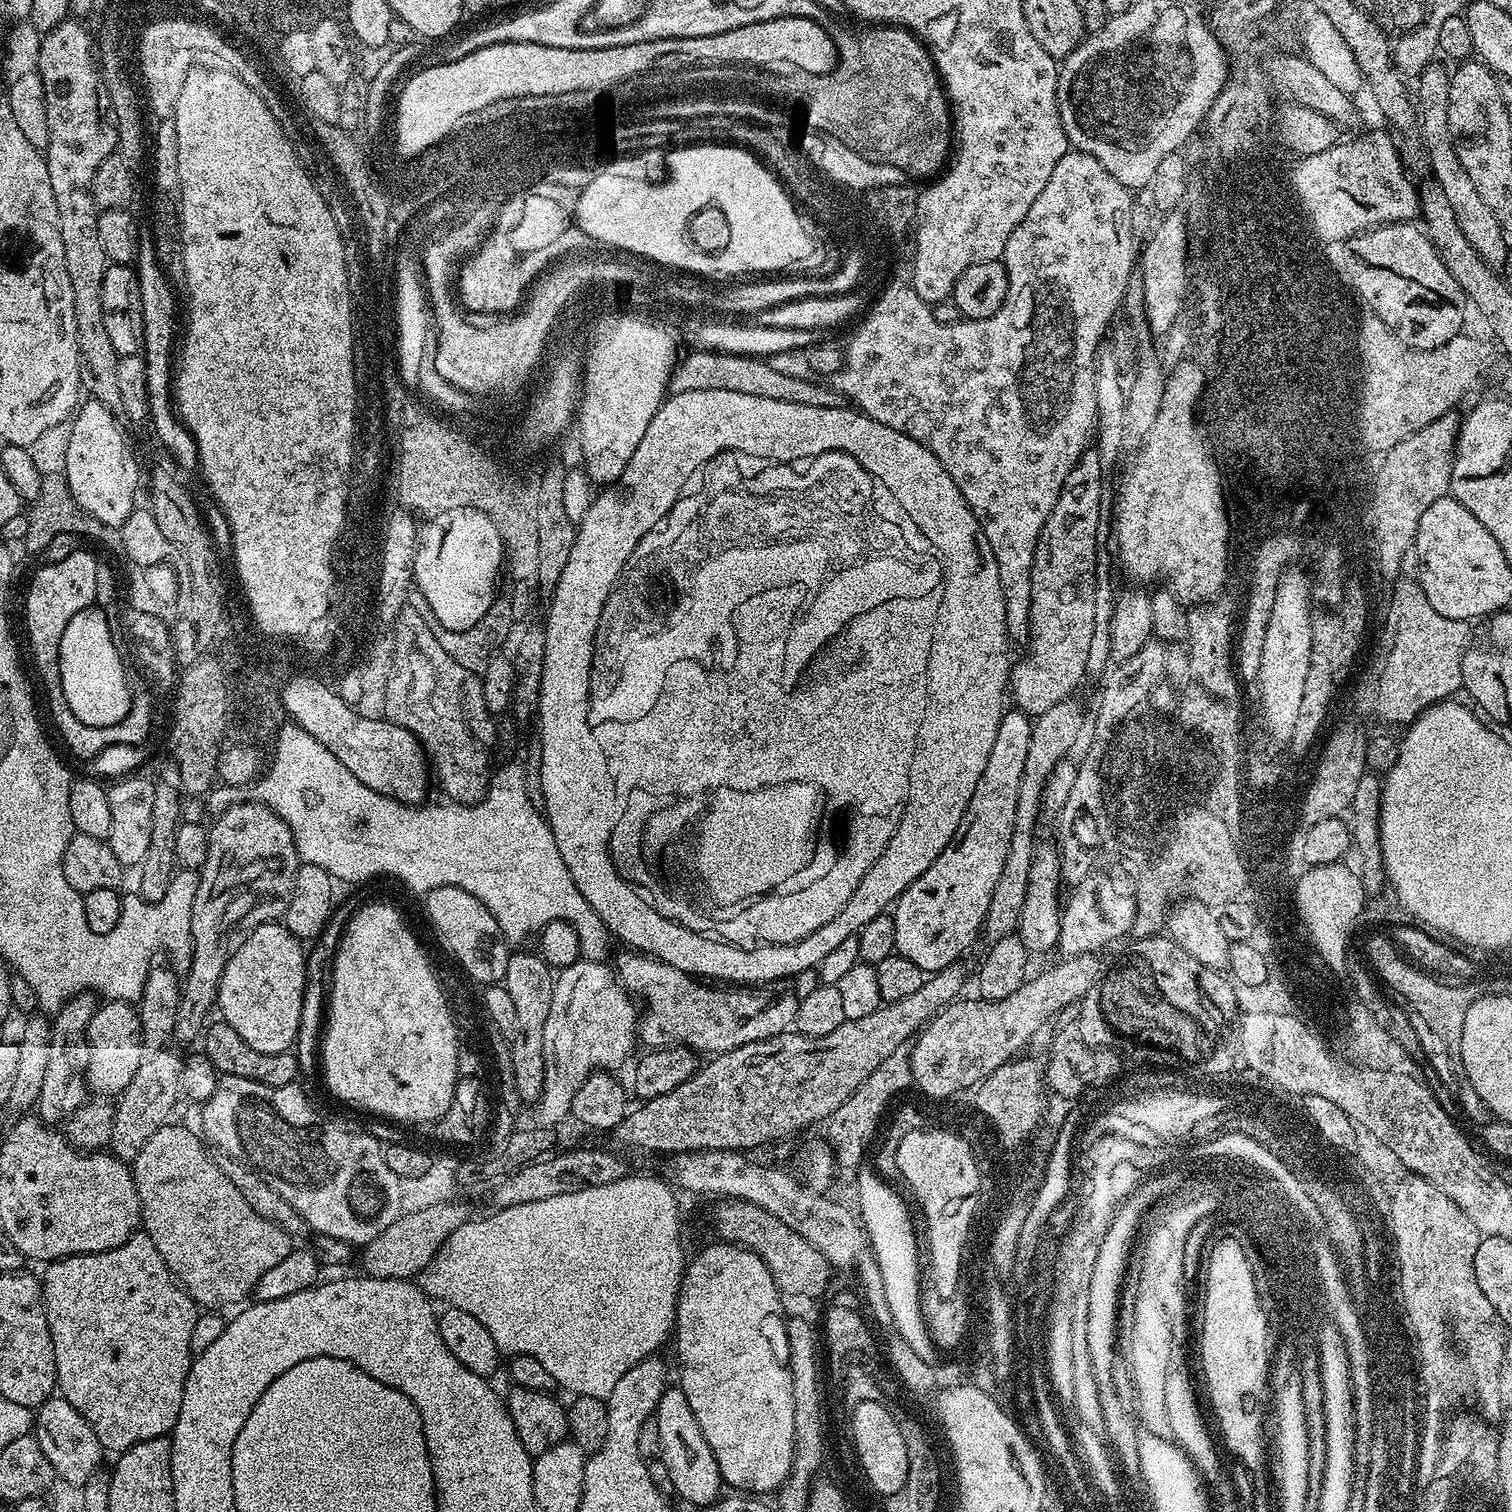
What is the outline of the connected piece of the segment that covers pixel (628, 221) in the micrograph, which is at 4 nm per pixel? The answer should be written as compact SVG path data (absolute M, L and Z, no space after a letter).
M696 142L691 146L676 146L667 153L668 156L668 180L660 180L655 184L652 180L639 180L636 176L619 176L618 173L612 172L612 170L606 170L598 178L594 178L589 185L584 188L579 189L578 195L576 197L576 215L575 223L580 226L581 230L585 232L592 240L601 240L604 244L609 244L612 248L621 248L624 252L633 252L636 256L645 256L648 260L653 260L656 264L669 264L670 267L676 268L680 264L680 268L684 272L697 272L700 276L740 276L743 272L768 272L764 274L780 274L784 267L789 267L794 265L794 254L802 254L804 249L804 243L802 242L802 234L800 232L800 224L792 216L792 207L784 201L784 192L780 188L776 188L775 182L770 178L773 171L760 159L759 156L753 154L749 149L743 146L733 146L728 142Z

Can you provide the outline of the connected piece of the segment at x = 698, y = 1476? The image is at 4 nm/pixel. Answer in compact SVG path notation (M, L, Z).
M679 1386L665 1387L654 1419L658 1426L659 1459L664 1460L666 1470L670 1470L670 1482L674 1482L675 1495L693 1506L712 1504L721 1495L720 1467L706 1438L702 1438L698 1418L694 1418L694 1410L690 1410L690 1402L686 1402L686 1394L682 1394Z

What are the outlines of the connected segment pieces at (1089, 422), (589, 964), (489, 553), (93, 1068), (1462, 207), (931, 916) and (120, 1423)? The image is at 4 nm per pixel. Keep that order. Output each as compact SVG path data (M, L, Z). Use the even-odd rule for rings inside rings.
M1070 150L1060 159L1058 166L1054 166L1054 171L1050 174L1050 182L1046 182L1046 187L1042 190L1042 194L1038 194L1038 198L1034 198L1034 206L1030 206L1030 210L1026 214L1026 218L1022 218L1022 222L1014 230L1014 234L1010 234L1010 238L1004 247L1004 255L1002 263L1005 272L1008 275L1008 289L1006 290L1005 300L1000 304L1000 308L996 313L991 314L988 318L978 318L970 320L962 318L957 324L939 324L931 314L929 305L925 304L922 298L918 298L918 294L914 290L908 290L906 285L891 284L887 285L887 289L876 300L876 305L868 312L868 317L857 326L852 332L852 337L848 340L848 349L845 347L842 352L842 363L835 376L831 377L831 387L835 388L840 393L841 397L849 405L855 406L859 411L864 412L871 420L882 422L882 426L890 426L890 430L898 430L904 432L910 438L914 438L914 442L918 442L922 446L926 446L926 450L930 450L930 454L934 454L934 458L938 458L938 462L946 470L946 474L950 474L952 483L958 486L958 490L962 490L962 498L966 498L966 502L970 506L970 510L974 514L974 518L978 522L978 526L982 526L982 534L986 534L986 542L990 542L990 546L994 550L994 558L998 562L998 574L1000 575L1000 585L1002 586L1002 598L1006 606L1006 626L1008 627L1009 637L1013 641L1020 642L1028 639L1028 615L1030 614L1030 598L1032 597L1032 563L1034 562L1034 550L1038 538L1042 534L1042 526L1046 522L1046 518L1050 514L1050 510L1054 510L1054 506L1058 502L1058 494L1062 490L1064 480L1070 474L1070 470L1074 470L1074 466L1080 461L1080 456L1089 447L1090 441L1094 436L1094 429L1097 427L1097 422L1092 418L1092 370L1096 367L1097 355L1101 351L1100 343L1104 340L1104 335L1108 332L1108 327L1112 324L1112 319L1116 316L1116 311L1121 311L1124 297L1128 295L1130 285L1133 283L1134 269L1138 264L1138 237L1131 226L1131 214L1134 205L1134 200L1131 198L1129 189L1116 182L1113 175L1102 166L1102 162L1098 162L1090 154Z
M583 958L555 975L554 995L550 1002L543 1035L544 1082L536 1104L538 1121L543 1127L552 1128L571 1115L572 1102L582 1082L597 1071L613 1071L620 1067L638 1042L638 1008L626 988L615 976L615 969L605 961Z
M448 512L448 516L440 516L436 524L424 527L424 535L418 539L420 556L412 561L412 579L429 603L434 617L448 631L470 629L490 610L492 601L498 596L496 579L499 581L502 576L505 548L502 541L499 544L488 544L488 540L480 540L480 520L484 520L480 512Z
M104 1000L90 1018L90 1026L86 1029L87 1048L88 1061L83 1061L82 1071L89 1089L100 1098L119 1097L120 1093L126 1090L126 1086L130 1086L130 1078L138 1074L138 1066L146 1055L144 1042L140 1039L139 1011L126 1000Z
M1433 62L1424 68L1417 79L1418 96L1416 95L1416 107L1420 133L1428 152L1428 167L1431 179L1442 186L1442 194L1450 201L1450 210L1454 210L1454 218L1458 220L1458 226L1462 234L1466 236L1466 242L1474 248L1476 253L1482 257L1489 268L1499 269L1499 264L1508 260L1508 240L1504 228L1494 218L1490 206L1482 202L1474 182L1470 182L1470 174L1458 162L1458 154L1454 150L1452 136L1449 134L1449 82L1451 75L1448 70Z
M1005 711L1004 717L998 722L998 734L994 737L990 758L986 758L986 770L982 770L982 778L978 778L978 786L974 786L974 794L970 794L966 814L962 814L962 822L958 822L954 838L946 850L942 850L942 854L930 862L928 869L914 878L914 882L910 882L907 890L896 899L891 913L896 952L914 962L914 966L926 974L940 972L946 966L957 963L961 959L959 956L975 942L976 935L981 935L986 910L990 910L990 898L994 898L994 886L998 886L998 874L1002 874L1002 866L1006 866L1006 854L1010 850L1014 818L1018 810L1018 782L1022 782L1022 769L1026 763L1031 733L1032 720L1027 712Z
M133 1234L122 1246L111 1248L105 1252L87 1252L85 1256L66 1256L63 1260L54 1260L47 1265L42 1275L44 1290L44 1309L48 1315L50 1338L54 1342L54 1362L56 1363L56 1382L59 1395L64 1397L86 1422L98 1434L101 1449L112 1451L112 1454L124 1452L138 1442L146 1442L150 1438L168 1436L172 1427L178 1422L178 1414L182 1410L182 1390L186 1386L188 1371L193 1362L190 1350L190 1333L194 1331L194 1322L198 1315L198 1306L188 1296L187 1292L176 1282L171 1270L162 1262L162 1254L150 1242L150 1238L143 1234Z

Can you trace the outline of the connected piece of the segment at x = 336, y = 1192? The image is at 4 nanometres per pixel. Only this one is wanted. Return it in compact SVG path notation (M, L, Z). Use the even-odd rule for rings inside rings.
M221 1075L214 1094L203 1101L201 1108L204 1108L200 1112L203 1139L213 1149L220 1148L216 1150L254 1170L266 1186L278 1190L278 1194L282 1194L282 1198L298 1210L313 1233L330 1235L353 1246L363 1246L378 1238L386 1226L399 1218L405 1207L405 1185L398 1174L386 1166L385 1145L367 1131L351 1132L324 1120L323 1114L296 1084L271 1088L246 1078Z

